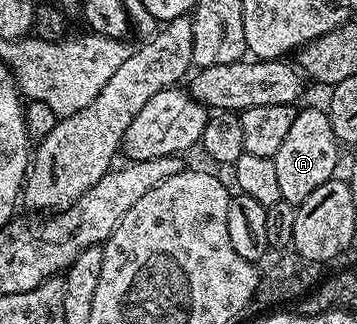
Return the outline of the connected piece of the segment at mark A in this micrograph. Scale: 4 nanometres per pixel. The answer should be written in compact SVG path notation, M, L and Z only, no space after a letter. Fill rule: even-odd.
M310 107L307 111L299 110L292 121L292 129L288 129L280 149L274 154L274 164L283 203L299 204L320 189L324 181L335 178L339 170L338 150L340 144L330 124L330 116L325 110L317 111Z

